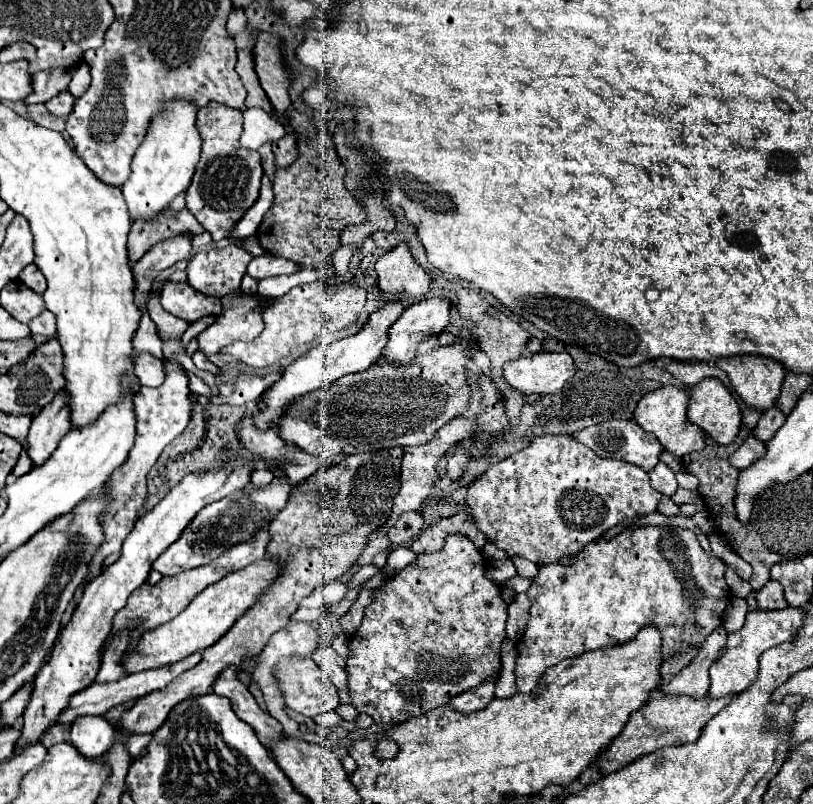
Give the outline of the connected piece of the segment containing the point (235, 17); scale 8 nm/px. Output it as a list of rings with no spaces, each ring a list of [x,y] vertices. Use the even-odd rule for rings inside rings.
[[[232,9],[230,17],[228,17],[226,31],[228,31],[228,35],[232,35],[232,37],[234,37],[236,33],[246,31],[246,17],[244,17],[244,11],[242,11],[242,9]]]

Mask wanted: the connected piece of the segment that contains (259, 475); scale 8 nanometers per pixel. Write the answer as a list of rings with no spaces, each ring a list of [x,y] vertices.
[[[260,467],[260,469],[254,469],[250,477],[256,485],[268,485],[274,479],[274,473],[268,467]]]

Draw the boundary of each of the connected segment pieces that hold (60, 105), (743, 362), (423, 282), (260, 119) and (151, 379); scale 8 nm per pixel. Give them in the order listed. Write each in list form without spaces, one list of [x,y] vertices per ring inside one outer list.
[[[62,91],[60,95],[56,95],[54,99],[50,99],[50,101],[46,103],[46,109],[52,111],[52,115],[68,117],[70,111],[72,111],[72,105],[74,105],[74,97],[72,97],[68,91]]]
[[[734,355],[722,357],[716,365],[728,373],[736,393],[750,407],[766,411],[778,399],[786,369],[772,357]]]
[[[398,245],[384,253],[376,261],[376,273],[380,293],[402,295],[408,291],[408,297],[418,297],[430,291],[430,277],[412,259],[408,245]]]
[[[246,109],[244,111],[244,131],[240,137],[240,145],[244,149],[258,149],[268,141],[278,141],[286,135],[282,123],[272,119],[262,109]]]
[[[142,353],[136,363],[134,363],[134,371],[140,377],[140,383],[146,387],[160,387],[164,383],[164,371],[160,361],[150,355],[150,353]]]

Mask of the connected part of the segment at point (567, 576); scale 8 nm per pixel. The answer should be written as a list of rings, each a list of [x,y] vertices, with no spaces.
[[[644,525],[644,527],[636,527],[636,529],[626,529],[622,531],[620,535],[616,535],[614,539],[610,541],[592,541],[588,543],[576,557],[576,561],[572,565],[542,565],[540,567],[540,573],[536,575],[534,579],[534,585],[528,589],[528,597],[532,601],[532,607],[530,607],[530,621],[526,625],[526,631],[522,635],[522,641],[518,643],[518,657],[516,657],[516,687],[520,693],[534,693],[538,687],[540,687],[540,679],[542,675],[546,673],[546,669],[554,667],[556,663],[568,659],[568,657],[578,657],[586,651],[594,651],[594,649],[606,649],[606,647],[614,647],[618,643],[626,643],[626,641],[632,641],[638,631],[642,627],[656,627],[660,633],[662,633],[662,643],[666,645],[666,657],[670,655],[676,655],[676,653],[682,653],[686,651],[688,647],[692,645],[702,645],[704,639],[716,629],[722,625],[722,615],[724,615],[724,609],[728,605],[728,599],[730,599],[730,589],[726,585],[726,579],[724,579],[724,573],[726,573],[726,565],[708,555],[700,543],[698,543],[698,537],[694,531],[688,531],[688,529],[672,529],[672,527],[650,527],[650,525]]]

